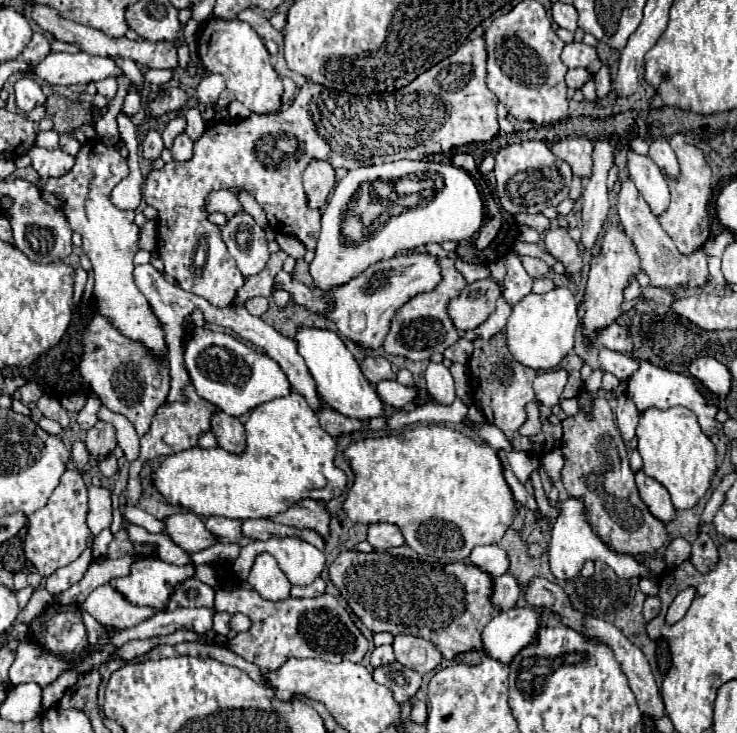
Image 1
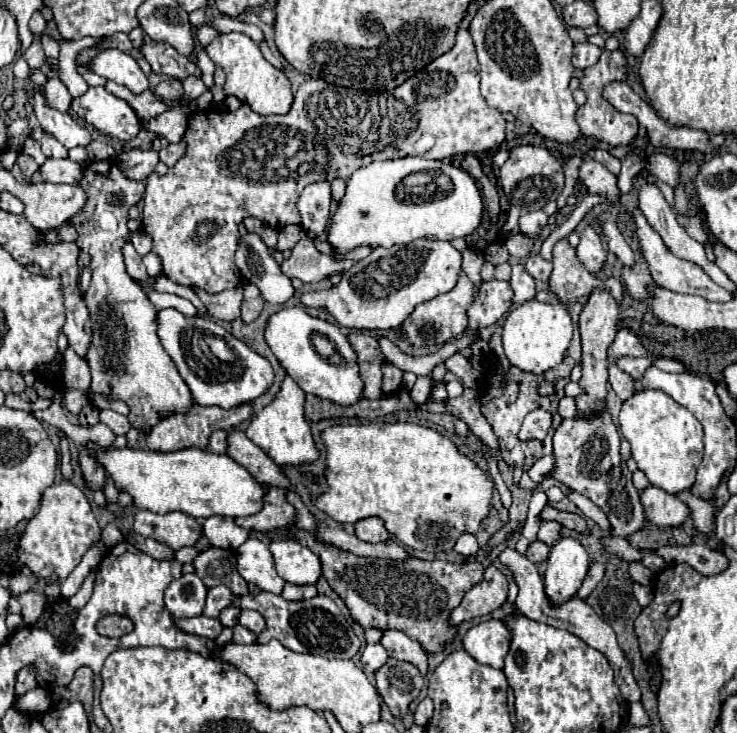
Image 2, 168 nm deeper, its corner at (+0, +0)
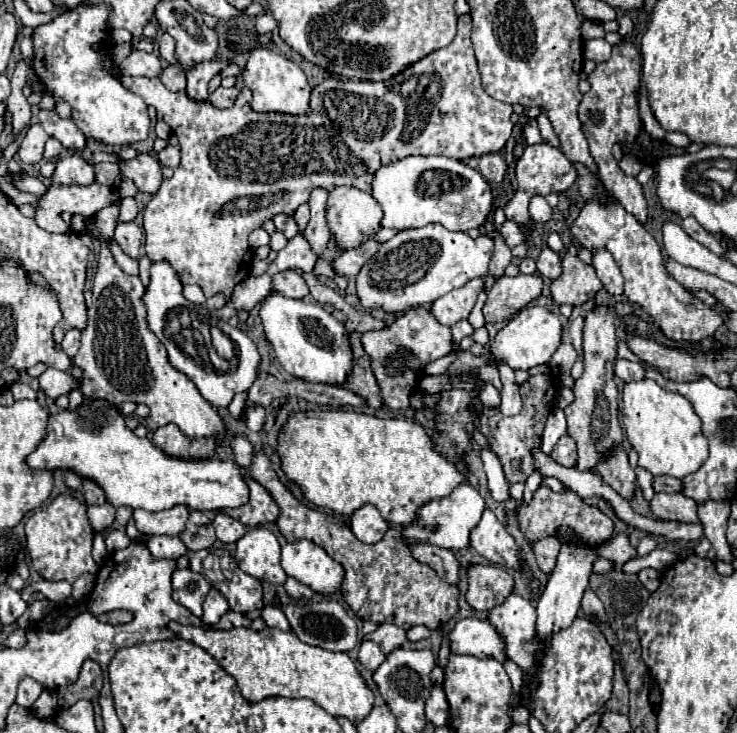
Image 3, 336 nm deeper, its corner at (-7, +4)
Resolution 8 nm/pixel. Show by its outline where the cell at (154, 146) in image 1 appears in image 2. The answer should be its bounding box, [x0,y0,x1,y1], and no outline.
[116,150,158,182]

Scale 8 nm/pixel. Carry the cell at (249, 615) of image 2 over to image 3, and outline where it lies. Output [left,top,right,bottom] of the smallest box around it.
[261,606,291,630]

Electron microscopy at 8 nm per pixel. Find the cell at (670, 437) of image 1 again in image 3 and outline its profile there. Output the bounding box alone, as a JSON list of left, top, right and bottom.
[621,378,709,478]

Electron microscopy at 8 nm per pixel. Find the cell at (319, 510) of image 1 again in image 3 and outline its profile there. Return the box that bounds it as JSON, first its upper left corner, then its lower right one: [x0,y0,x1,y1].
[221,480,279,528]

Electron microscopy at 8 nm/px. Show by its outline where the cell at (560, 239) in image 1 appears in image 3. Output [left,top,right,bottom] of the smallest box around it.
[551,252,603,306]

